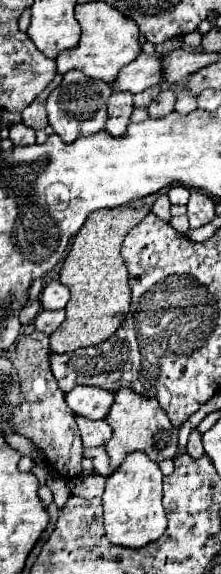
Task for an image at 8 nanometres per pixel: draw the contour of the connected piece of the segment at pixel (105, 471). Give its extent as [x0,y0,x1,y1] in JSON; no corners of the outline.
[85,447,113,477]

